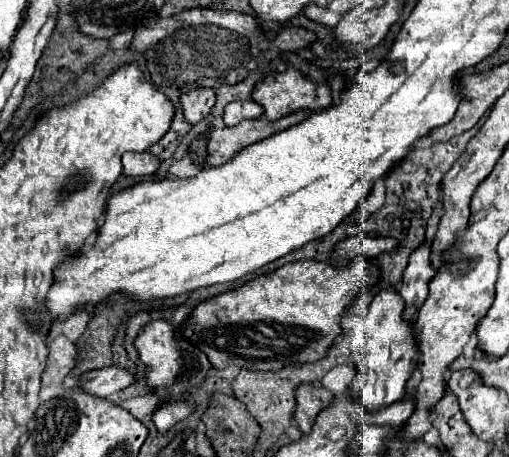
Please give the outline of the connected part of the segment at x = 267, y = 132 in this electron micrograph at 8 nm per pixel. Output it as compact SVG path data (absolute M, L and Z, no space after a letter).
M298 110L298 112L292 112L276 122L268 122L266 118L264 120L256 118L256 120L244 120L234 128L216 126L210 132L206 164L208 166L222 166L228 160L232 160L234 154L244 150L246 146L266 140L266 138L270 138L290 126L296 126L302 120L306 120L310 114L312 114L312 110Z

